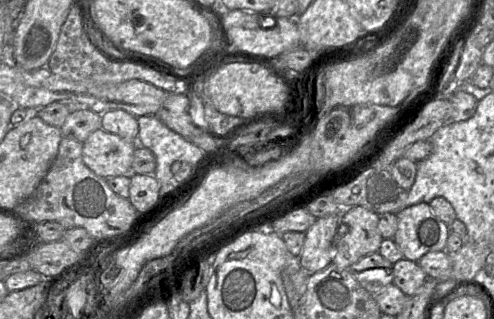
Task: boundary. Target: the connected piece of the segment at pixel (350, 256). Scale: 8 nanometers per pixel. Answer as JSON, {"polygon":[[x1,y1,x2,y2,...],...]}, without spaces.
{"polygon":[[361,206,344,209,334,236,334,265,349,269,364,256,379,251,383,241,378,230,379,217,379,214]]}

